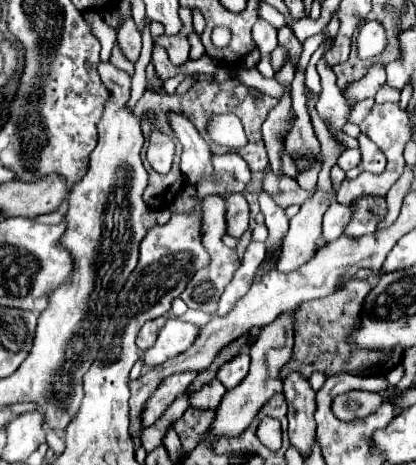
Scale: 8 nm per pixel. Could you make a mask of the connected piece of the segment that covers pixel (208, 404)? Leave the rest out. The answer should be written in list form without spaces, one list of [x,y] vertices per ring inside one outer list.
[[[213,379],[213,381],[209,381],[207,385],[203,385],[199,391],[187,395],[189,407],[193,407],[193,409],[203,409],[203,411],[207,411],[207,409],[213,411],[213,409],[219,405],[219,399],[223,397],[225,391],[227,391],[227,389],[225,389],[217,379]]]

